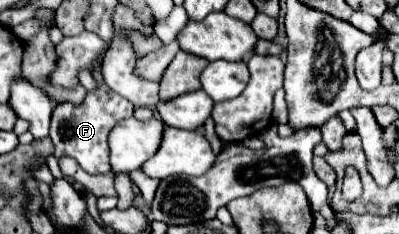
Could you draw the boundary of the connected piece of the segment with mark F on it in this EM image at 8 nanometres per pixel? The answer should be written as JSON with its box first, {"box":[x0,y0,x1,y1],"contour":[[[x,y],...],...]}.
{"box":[51,51,135,173],"contour":[[[105,51],[97,57],[97,63],[91,69],[93,79],[97,81],[97,89],[89,91],[87,97],[85,97],[85,101],[81,105],[71,105],[71,103],[59,103],[59,105],[55,105],[53,115],[51,115],[51,141],[55,145],[55,157],[59,159],[63,155],[69,155],[69,157],[77,159],[79,165],[87,173],[107,173],[107,171],[111,171],[107,137],[109,137],[113,125],[117,125],[119,121],[131,117],[133,109],[135,109],[133,103],[125,101],[125,97],[113,93],[103,83],[103,75],[101,75],[103,55],[105,55]]]}

